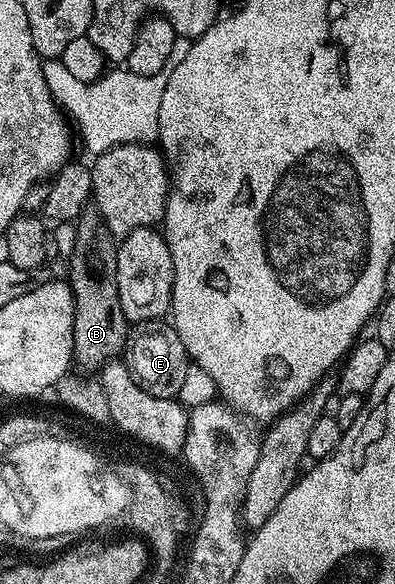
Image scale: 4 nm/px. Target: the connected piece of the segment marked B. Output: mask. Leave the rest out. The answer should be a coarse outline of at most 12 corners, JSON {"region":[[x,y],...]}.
{"region":[[95,207],[74,222],[66,280],[75,364],[99,370],[130,322],[115,281],[117,238]]}

